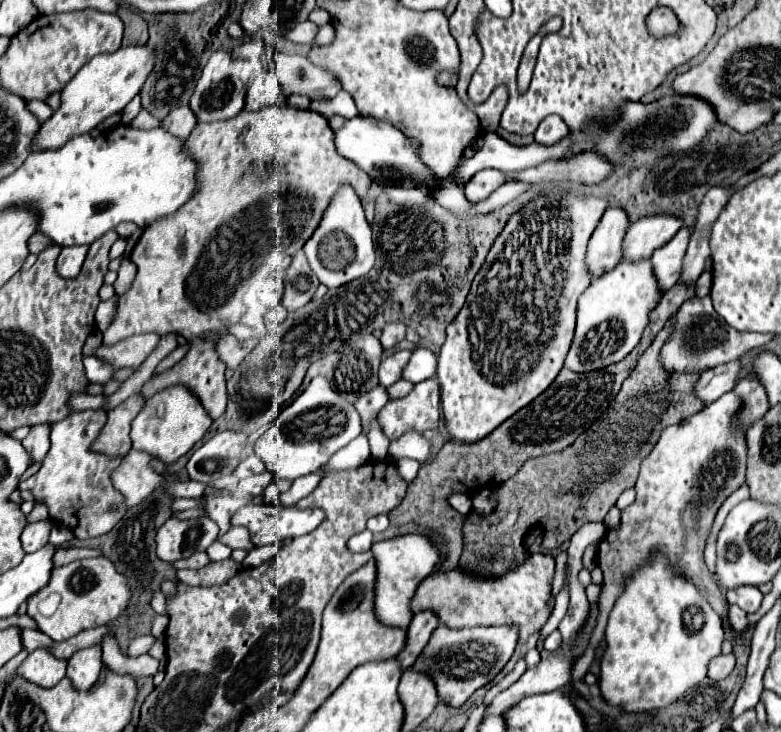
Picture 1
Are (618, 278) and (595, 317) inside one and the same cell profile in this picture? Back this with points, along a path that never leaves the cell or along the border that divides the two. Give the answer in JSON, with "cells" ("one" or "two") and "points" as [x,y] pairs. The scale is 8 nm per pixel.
{"cells":"one","points":[[611,298]]}

